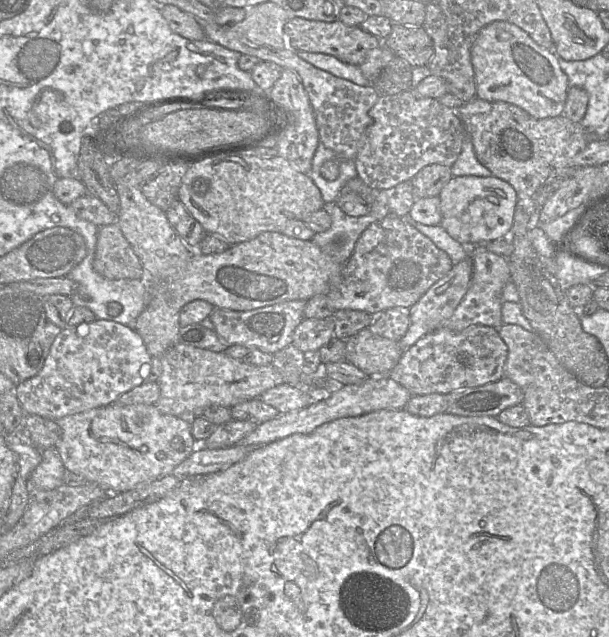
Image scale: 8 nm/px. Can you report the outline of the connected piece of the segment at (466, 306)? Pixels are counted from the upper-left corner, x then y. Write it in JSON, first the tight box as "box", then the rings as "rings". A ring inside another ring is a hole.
{"box":[440,245,511,331],"rings":[[[484,245],[472,246],[469,256],[473,261],[473,273],[469,289],[453,315],[445,320],[440,328],[462,331],[470,326],[484,325],[499,329],[503,324],[501,293],[506,283],[511,280],[509,260],[490,252]]]}

